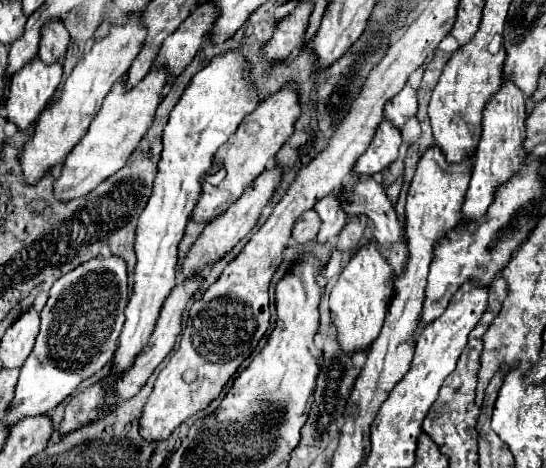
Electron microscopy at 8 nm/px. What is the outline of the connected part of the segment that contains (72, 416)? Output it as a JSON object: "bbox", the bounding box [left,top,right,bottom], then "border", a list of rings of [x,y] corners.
{"bbox":[60,382,106,434],"border":[[[100,382],[74,394],[74,398],[68,402],[66,406],[66,414],[64,414],[64,422],[60,424],[60,432],[68,434],[72,430],[76,430],[80,424],[88,424],[92,420],[98,418],[98,410],[104,406],[106,402],[102,400],[102,390],[100,390]]]}

